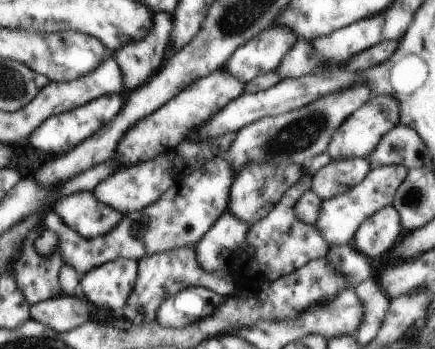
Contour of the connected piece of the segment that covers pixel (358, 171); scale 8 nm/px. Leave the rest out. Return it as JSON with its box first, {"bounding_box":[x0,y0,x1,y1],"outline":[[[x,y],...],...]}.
{"bounding_box":[312,158,369,200],"outline":[[[366,158],[331,159],[312,176],[312,191],[323,200],[335,198],[363,182],[369,171]]]}

